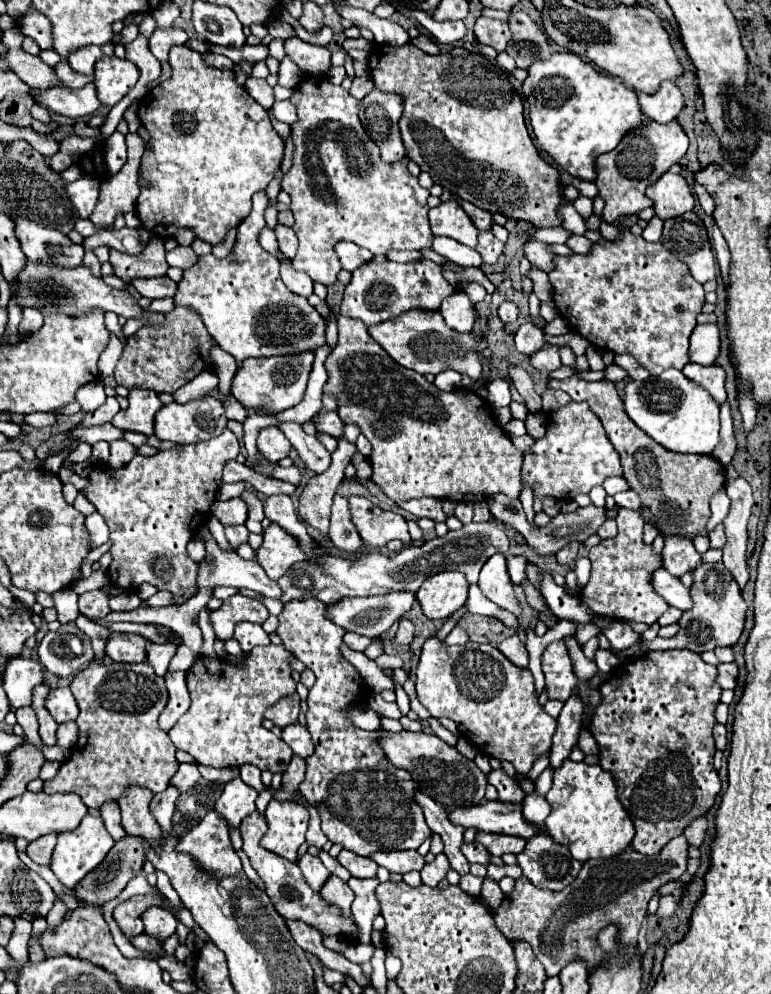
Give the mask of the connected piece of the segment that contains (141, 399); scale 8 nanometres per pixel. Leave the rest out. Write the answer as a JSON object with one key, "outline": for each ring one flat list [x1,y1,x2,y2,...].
{"outline":[[130,391,130,407,114,415,112,425,124,431,136,431,146,437,154,435,154,415,162,407,158,395,152,391]]}

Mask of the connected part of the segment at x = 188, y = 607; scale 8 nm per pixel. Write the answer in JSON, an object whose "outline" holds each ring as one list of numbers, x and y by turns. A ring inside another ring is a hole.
{"outline":[[212,587,202,589,202,593,196,593,192,599,188,599,184,605,174,607,138,607,134,611,128,612,110,612,103,619,96,619,94,622,100,625,106,625,114,622,132,622,132,623,158,623,166,625,172,631,176,631,184,645,188,645,192,651,200,651,202,647,202,633,200,627,196,625,198,613,206,607,208,599,212,597]]}

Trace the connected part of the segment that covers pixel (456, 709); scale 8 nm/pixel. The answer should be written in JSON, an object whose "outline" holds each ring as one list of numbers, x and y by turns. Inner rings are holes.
{"outline":[[436,635,428,637,422,647,422,657,416,669,416,691,420,703,432,713,432,717,448,717,458,725,460,735,464,735,476,749,496,757,500,761,510,761,518,773,528,773,532,763,550,749,550,739,556,731,556,719,552,719,538,703,534,695,534,677,528,669,514,667,496,647,482,643,466,643,448,647]]}

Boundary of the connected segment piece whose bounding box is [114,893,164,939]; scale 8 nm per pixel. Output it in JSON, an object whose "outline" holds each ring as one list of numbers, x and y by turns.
{"outline":[[138,895,138,897,132,897,124,903,120,903,116,909,114,909,114,919,118,923,118,927,122,929,122,933,132,939,140,933,144,933,144,923,142,923,142,913,148,909,148,907,162,907,164,901,162,895]]}

